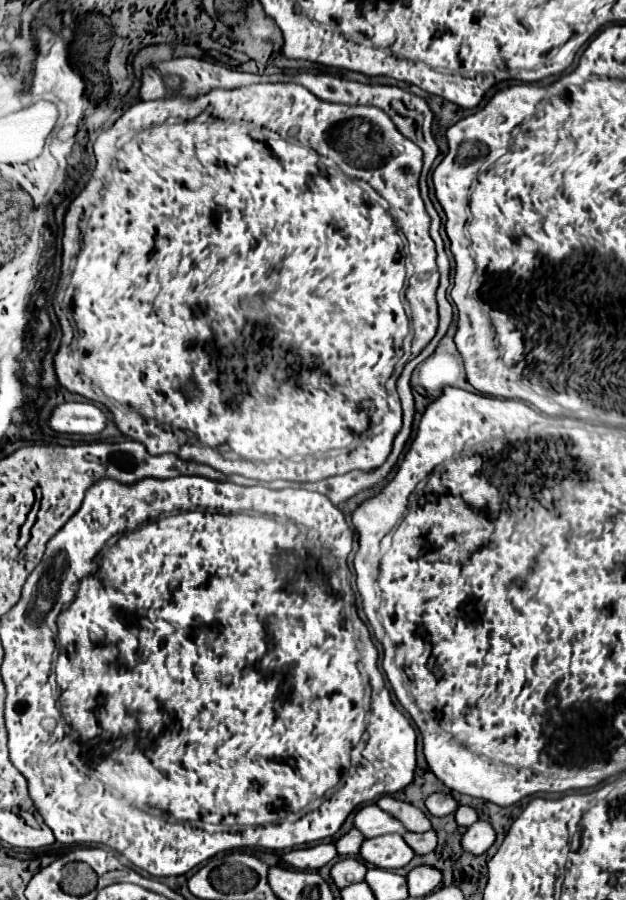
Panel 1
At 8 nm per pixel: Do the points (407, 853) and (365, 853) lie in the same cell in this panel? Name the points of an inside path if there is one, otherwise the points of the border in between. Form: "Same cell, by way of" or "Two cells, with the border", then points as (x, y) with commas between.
Same cell, by way of (390, 863)

